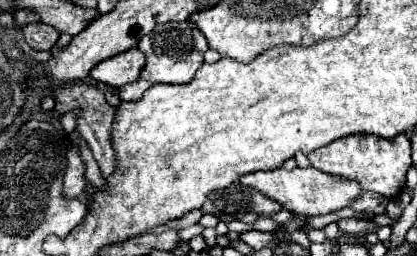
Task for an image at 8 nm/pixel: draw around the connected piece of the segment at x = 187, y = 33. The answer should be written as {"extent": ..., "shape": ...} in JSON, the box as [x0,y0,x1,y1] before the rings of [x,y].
{"extent":[138,20,208,84],"shape":[[[184,20],[158,24],[138,42],[138,48],[146,54],[146,66],[140,74],[144,80],[148,80],[150,84],[188,84],[204,62],[208,42],[206,38],[202,38],[202,32],[192,22]]]}

